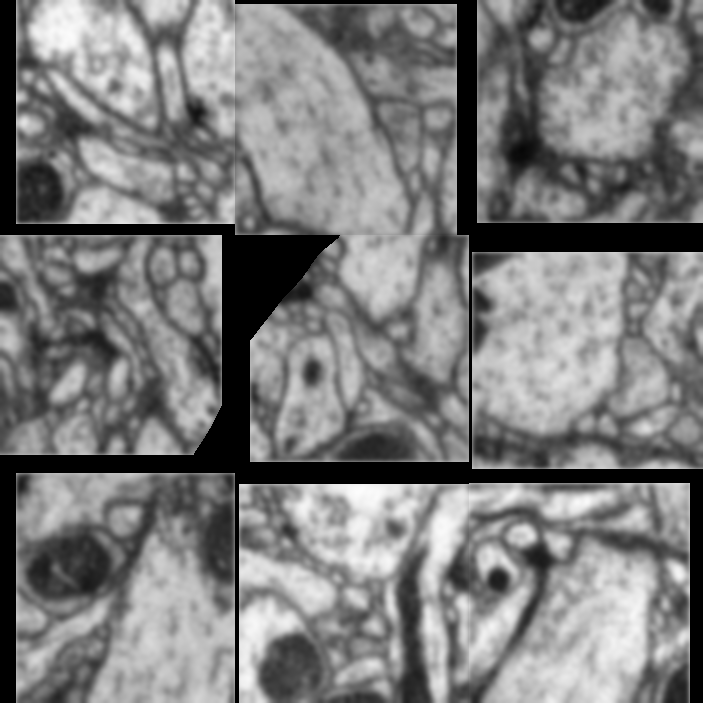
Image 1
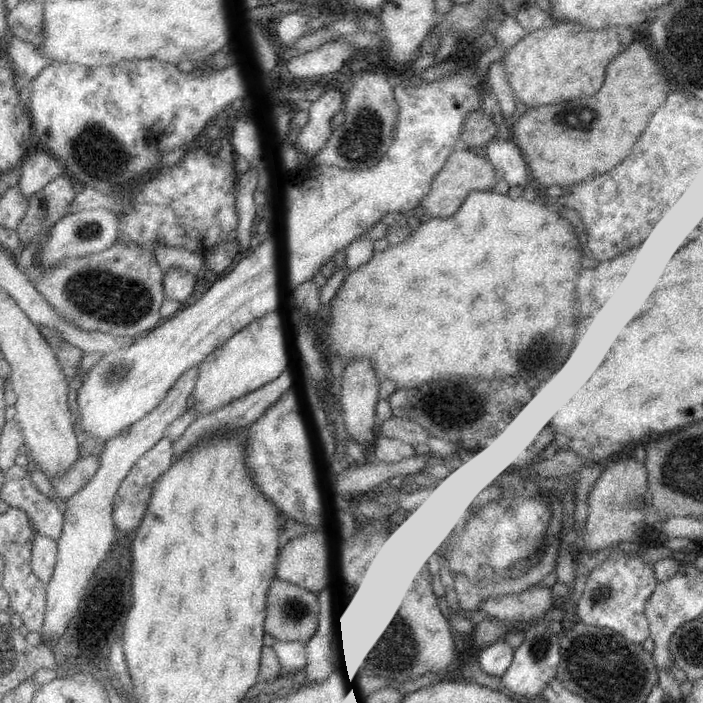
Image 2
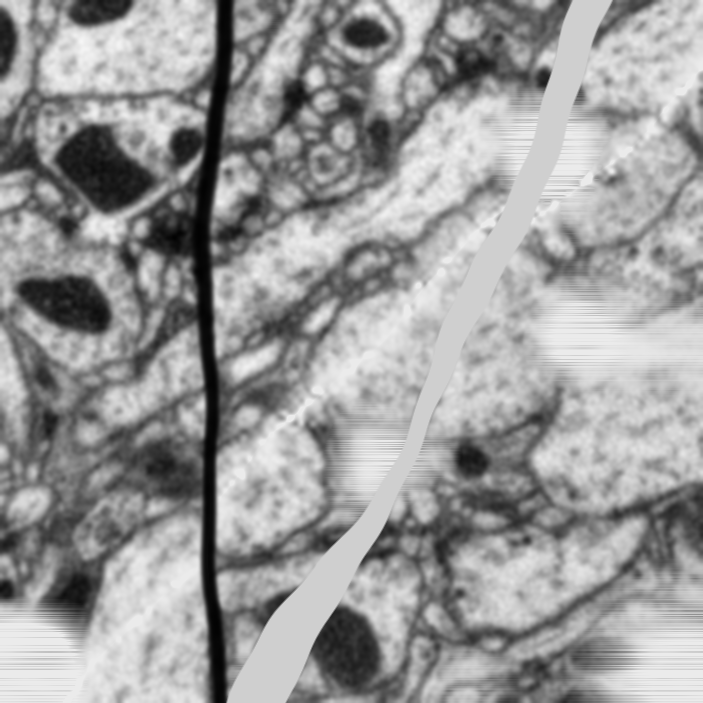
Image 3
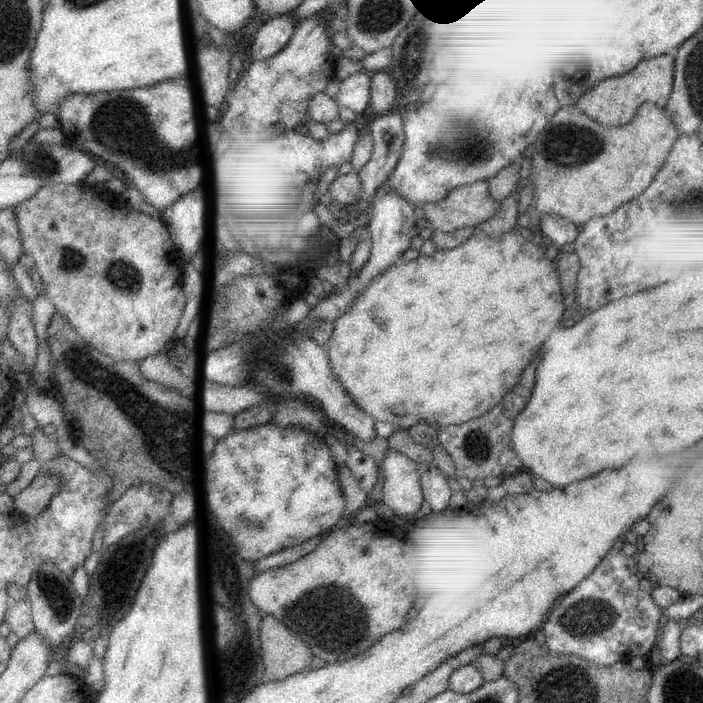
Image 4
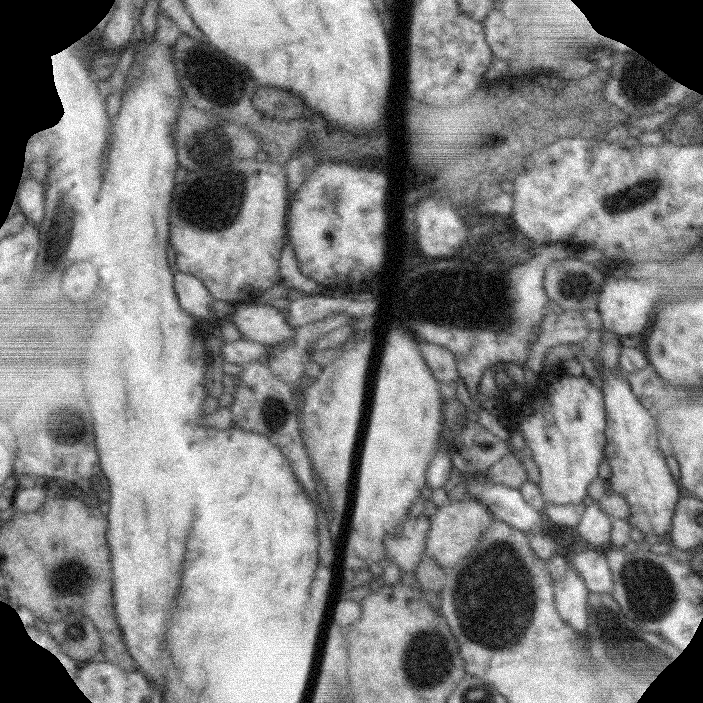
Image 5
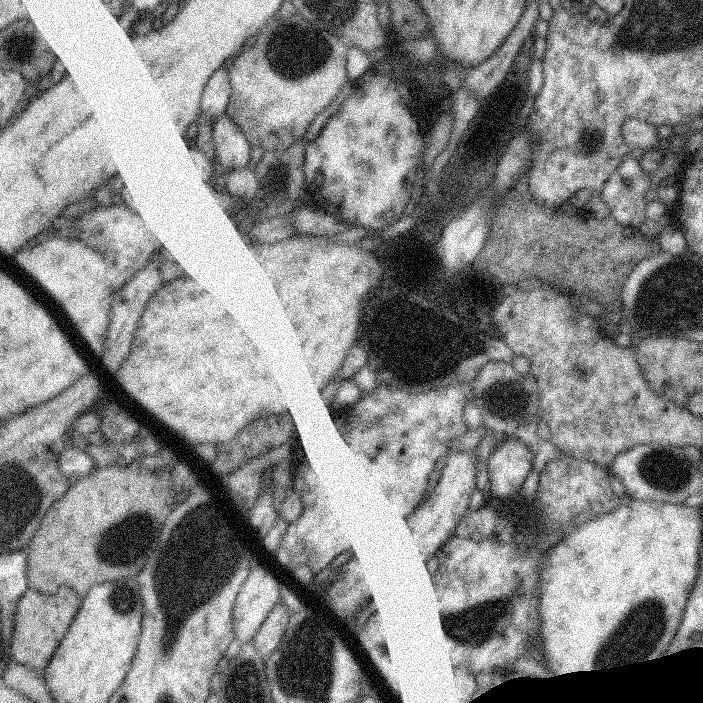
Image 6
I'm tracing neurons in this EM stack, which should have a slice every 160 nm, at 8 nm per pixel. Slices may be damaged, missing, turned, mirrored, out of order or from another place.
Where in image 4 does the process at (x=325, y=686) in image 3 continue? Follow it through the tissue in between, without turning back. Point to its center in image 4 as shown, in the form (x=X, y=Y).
(x=283, y=653)

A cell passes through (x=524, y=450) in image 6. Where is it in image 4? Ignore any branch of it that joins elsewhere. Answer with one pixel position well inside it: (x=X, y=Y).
(x=189, y=220)

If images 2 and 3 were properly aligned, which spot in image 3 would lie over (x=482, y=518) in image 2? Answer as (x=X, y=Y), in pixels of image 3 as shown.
(x=472, y=548)

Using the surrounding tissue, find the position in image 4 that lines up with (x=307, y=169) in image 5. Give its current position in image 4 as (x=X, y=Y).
(x=241, y=568)

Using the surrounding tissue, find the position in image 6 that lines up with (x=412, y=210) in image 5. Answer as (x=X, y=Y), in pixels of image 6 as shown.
(x=436, y=242)

